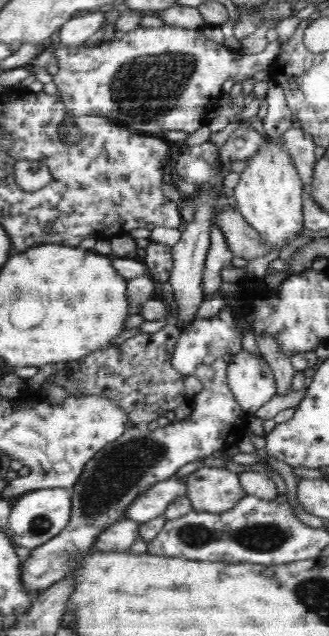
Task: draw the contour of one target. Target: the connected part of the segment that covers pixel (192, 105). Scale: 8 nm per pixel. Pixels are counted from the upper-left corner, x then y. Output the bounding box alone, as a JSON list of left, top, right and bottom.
[52,24,283,145]

